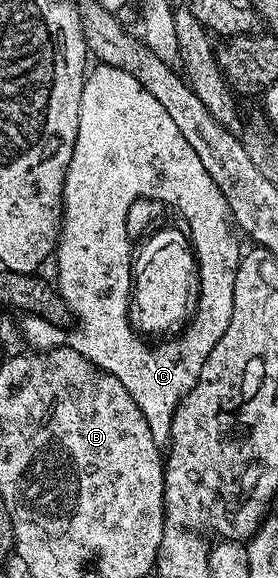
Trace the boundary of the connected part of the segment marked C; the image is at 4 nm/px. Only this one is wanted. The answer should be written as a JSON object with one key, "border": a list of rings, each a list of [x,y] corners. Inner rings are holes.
{"border":[[[106,66],[92,67],[83,81],[77,142],[63,187],[61,246],[53,253],[53,264],[55,260],[59,271],[57,293],[60,301],[68,304],[79,319],[73,347],[89,363],[117,378],[117,382],[129,390],[160,446],[170,445],[173,414],[185,394],[193,390],[205,366],[205,358],[209,358],[213,346],[221,342],[221,334],[225,334],[229,318],[233,318],[233,286],[241,259],[241,247],[234,235],[229,209],[217,182],[213,182],[205,166],[201,166],[201,158],[197,158],[193,146],[185,142],[165,106],[128,72]],[[191,188],[199,188],[199,232],[195,228],[186,232],[181,225],[171,224],[167,236],[163,232],[155,236],[159,244],[166,240],[171,243],[171,256],[143,257],[147,236],[139,232],[131,220],[171,220],[175,215],[193,211]],[[131,292],[159,292],[159,300],[139,304],[139,300],[131,300]],[[175,296],[199,300],[195,324],[187,324],[187,336],[183,336],[183,340],[175,340]]]}

